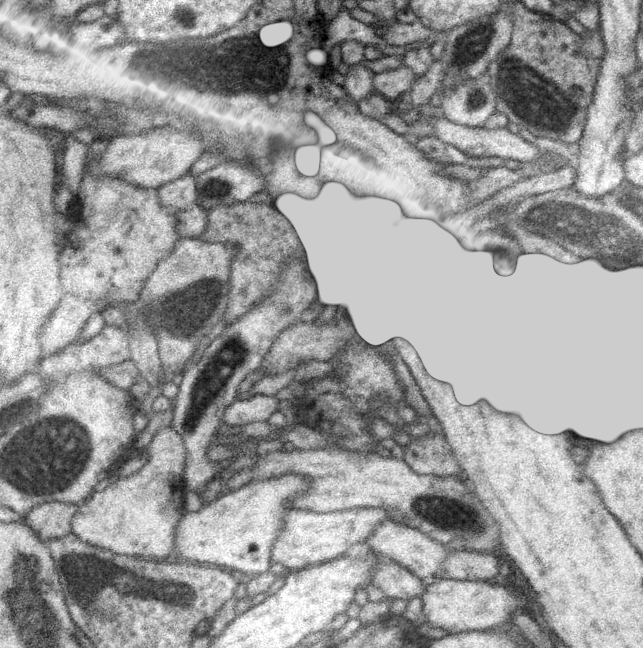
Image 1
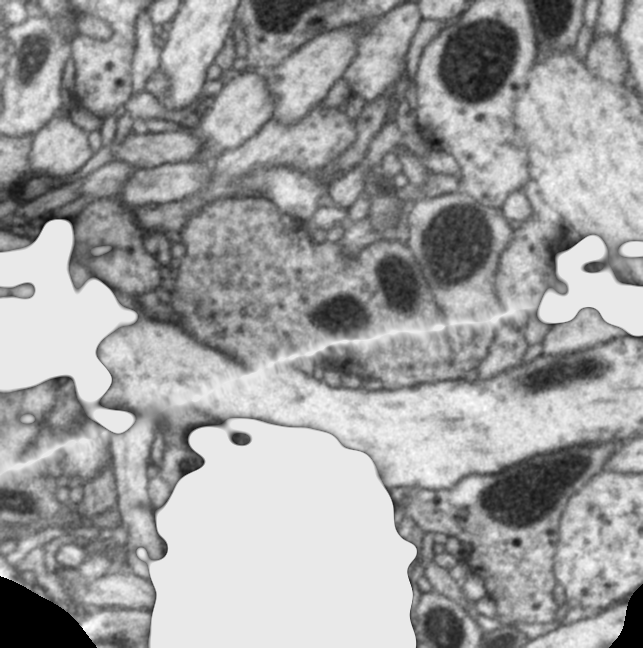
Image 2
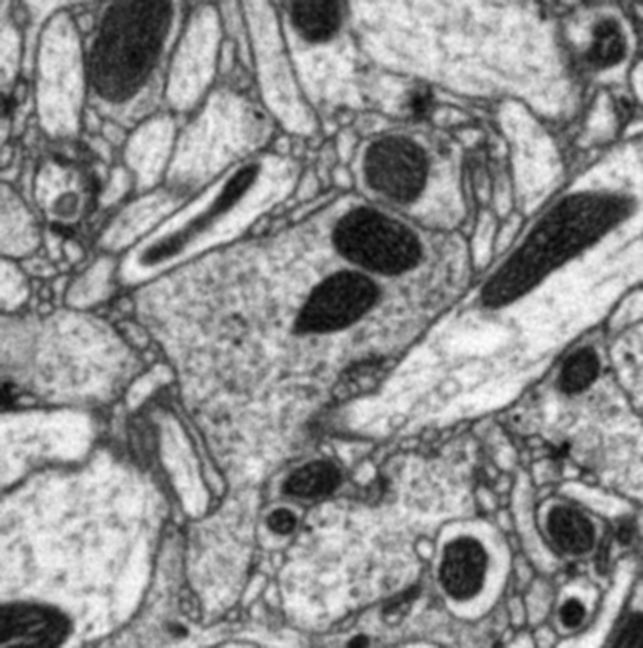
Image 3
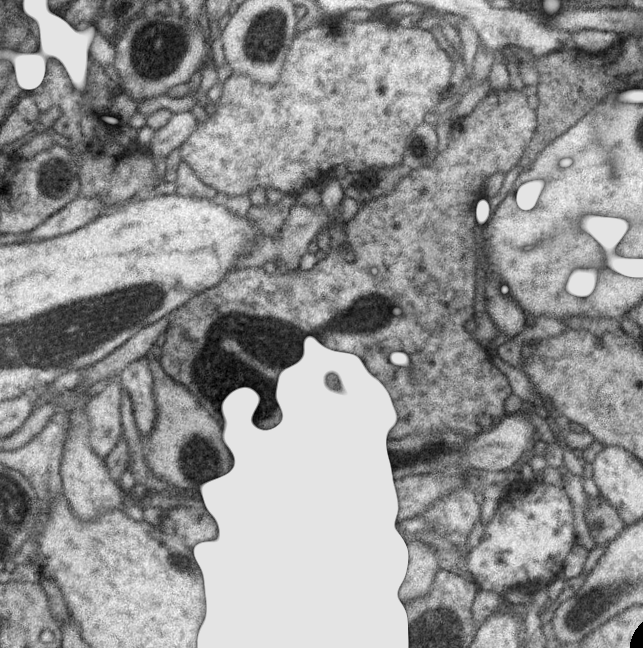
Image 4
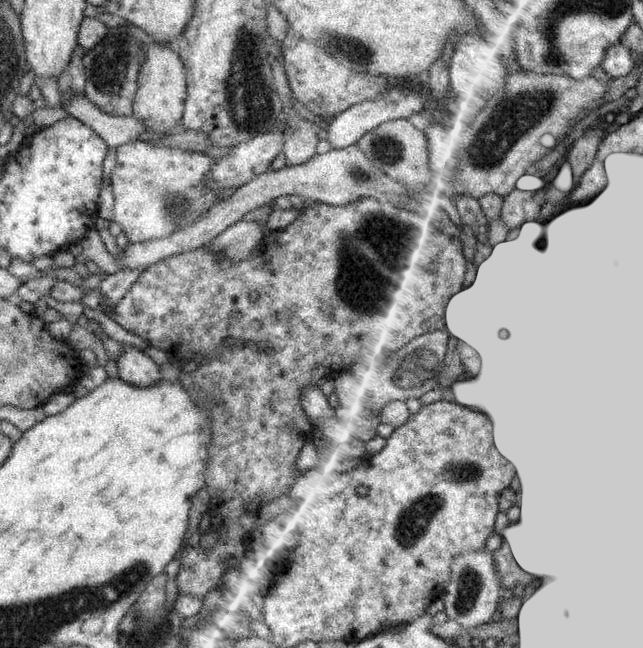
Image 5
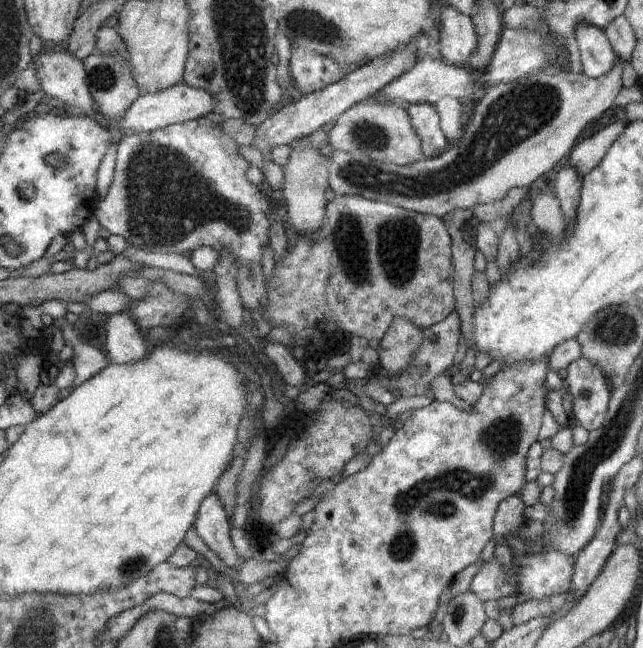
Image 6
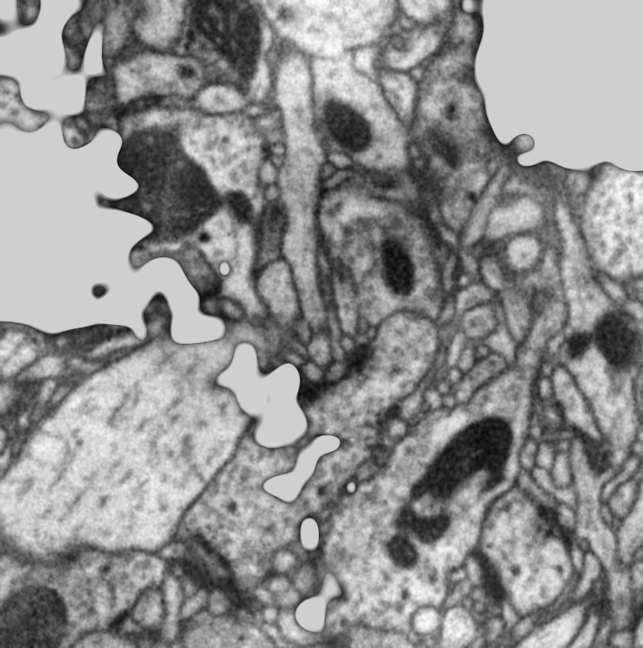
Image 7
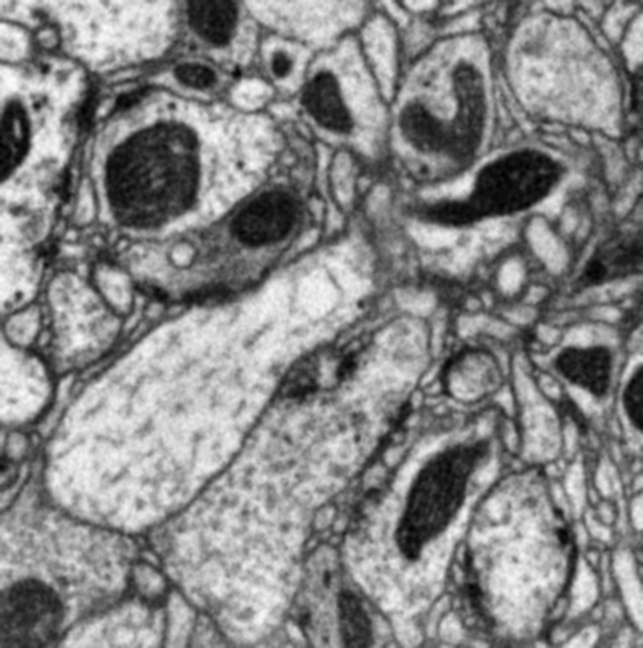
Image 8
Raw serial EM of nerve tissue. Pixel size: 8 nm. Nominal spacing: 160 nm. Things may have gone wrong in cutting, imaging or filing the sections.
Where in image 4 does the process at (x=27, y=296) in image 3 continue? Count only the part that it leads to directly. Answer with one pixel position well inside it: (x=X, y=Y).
(x=631, y=491)

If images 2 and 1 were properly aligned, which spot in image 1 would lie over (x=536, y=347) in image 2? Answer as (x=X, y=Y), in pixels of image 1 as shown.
(x=169, y=192)

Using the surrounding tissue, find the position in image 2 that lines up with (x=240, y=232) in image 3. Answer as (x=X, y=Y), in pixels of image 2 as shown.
(x=294, y=205)

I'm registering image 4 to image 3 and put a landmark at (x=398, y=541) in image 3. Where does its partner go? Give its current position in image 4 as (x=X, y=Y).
(x=316, y=94)

